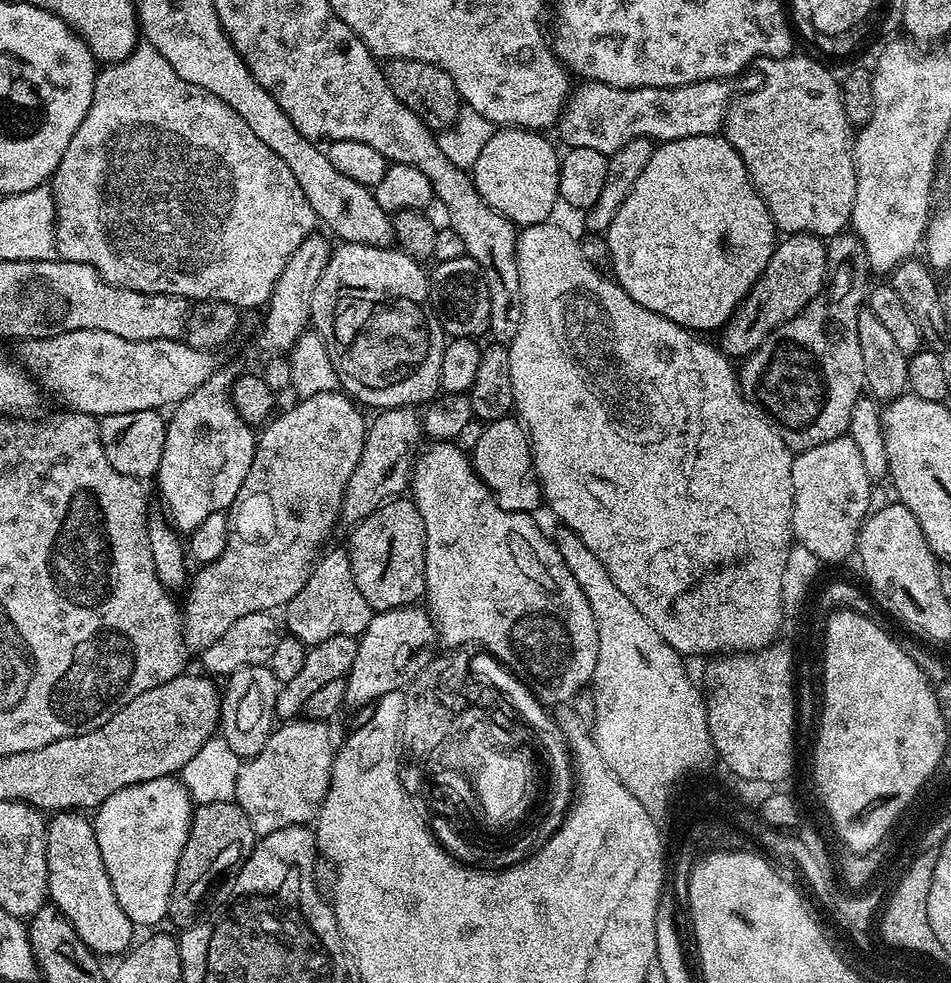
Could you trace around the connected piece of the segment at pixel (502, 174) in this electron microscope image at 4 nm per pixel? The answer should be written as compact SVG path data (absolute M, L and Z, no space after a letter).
M501 127L493 131L490 142L478 154L478 162L470 169L478 194L517 226L545 223L560 200L561 153L544 136L527 128Z

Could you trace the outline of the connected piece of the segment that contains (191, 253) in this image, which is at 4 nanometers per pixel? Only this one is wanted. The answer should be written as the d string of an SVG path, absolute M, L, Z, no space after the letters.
M146 42L124 60L109 63L97 71L90 110L86 110L82 124L74 130L74 138L70 138L66 154L62 154L62 162L56 168L50 187L56 195L56 254L59 259L94 266L102 279L119 288L138 290L142 294L183 296L192 302L217 300L232 304L238 310L267 305L272 297L272 287L278 282L290 254L294 254L304 239L318 228L318 217L310 202L306 202L302 186L298 186L294 174L290 174L290 166L286 166L270 146L259 140L250 126L246 126L246 122L242 122L242 118L222 102L222 98L214 98L214 94L178 78L170 62L166 62L166 58Z

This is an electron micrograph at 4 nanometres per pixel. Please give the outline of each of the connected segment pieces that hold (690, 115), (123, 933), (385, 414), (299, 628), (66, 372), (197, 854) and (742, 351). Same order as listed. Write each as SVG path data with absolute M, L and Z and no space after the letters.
M707 80L683 84L681 88L615 88L609 84L595 82L581 83L581 88L571 93L564 111L560 114L558 129L568 148L589 148L605 154L618 151L626 142L634 138L646 138L653 142L681 140L695 136L715 136L723 129L728 105L734 99L731 83L728 80Z
M61 810L47 821L46 827L46 866L48 867L48 900L55 904L61 914L72 923L78 938L86 942L91 952L97 957L119 957L133 947L132 932L134 925L130 918L118 906L118 898L114 898L114 886L110 886L110 878L106 874L106 866L102 862L102 850L98 850L98 838L92 829L92 820L76 810Z
M415 407L386 408L375 413L368 424L368 433L362 446L362 458L350 474L350 482L344 487L344 497L340 507L340 520L355 526L361 520L374 514L388 500L395 500L400 492L410 484L410 456L408 460L408 443L422 432L422 416Z
M340 547L333 552L327 552L325 551L313 564L302 590L294 594L294 598L282 612L287 635L300 640L305 646L326 642L326 638L339 636L359 638L366 626L370 626L374 615L372 607L368 605L366 598L362 598L362 593L354 582L347 551Z
M70 330L66 334L58 334L50 338L42 338L41 340L25 340L19 345L20 356L23 367L26 369L29 376L38 381L41 389L49 388L58 399L61 400L61 405L67 406L74 412L85 412L94 417L109 416L110 414L130 414L134 410L164 410L164 407L175 406L180 404L188 395L193 394L198 386L202 386L204 382L212 374L216 372L218 361L216 361L217 353L212 350L201 350L191 348L183 339L175 340L131 340L130 338L118 338L118 334L106 334L106 330Z
M231 800L196 804L186 846L182 846L182 858L178 858L178 870L174 874L174 886L168 907L171 923L180 924L179 926L191 925L196 907L203 902L204 895L212 888L212 883L223 872L231 873L245 855L252 851L257 839L256 831L250 826L250 818L246 818L239 804Z
M793 232L785 235L772 252L766 270L748 291L748 297L736 308L736 313L719 329L718 347L729 358L747 358L762 342L771 337L778 326L803 312L812 299L825 291L824 279L830 265L825 241L811 232Z

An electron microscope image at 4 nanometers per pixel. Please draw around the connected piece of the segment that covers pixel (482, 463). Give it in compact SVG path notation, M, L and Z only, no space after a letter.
M506 415L501 420L485 423L482 438L470 452L470 459L476 475L492 491L492 497L502 510L532 514L539 504L541 507L540 482L532 466L532 445L519 419Z

